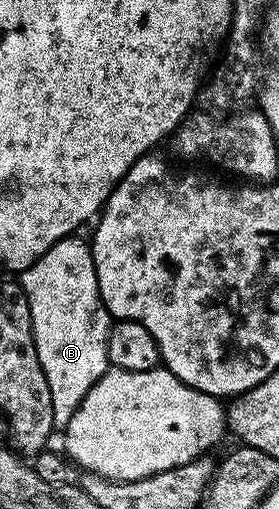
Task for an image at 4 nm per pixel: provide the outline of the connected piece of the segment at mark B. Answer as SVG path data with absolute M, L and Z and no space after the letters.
M73 234L54 242L34 266L19 273L18 283L23 288L32 319L32 337L38 350L38 362L42 362L42 370L46 374L46 386L50 386L50 402L54 402L54 422L56 428L67 428L70 418L98 378L108 371L108 343L114 317L108 313L102 302L102 294L98 290L98 274L94 270L92 246L87 239L79 240L79 235Z

